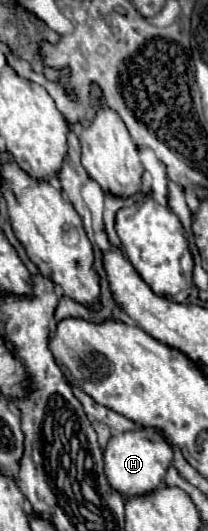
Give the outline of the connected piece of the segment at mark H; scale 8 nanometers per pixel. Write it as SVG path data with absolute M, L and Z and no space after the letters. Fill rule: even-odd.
M137 427L133 431L125 431L113 435L105 447L105 475L113 489L123 495L141 495L149 493L161 485L169 465L173 459L173 447L163 437L161 431L151 427Z

